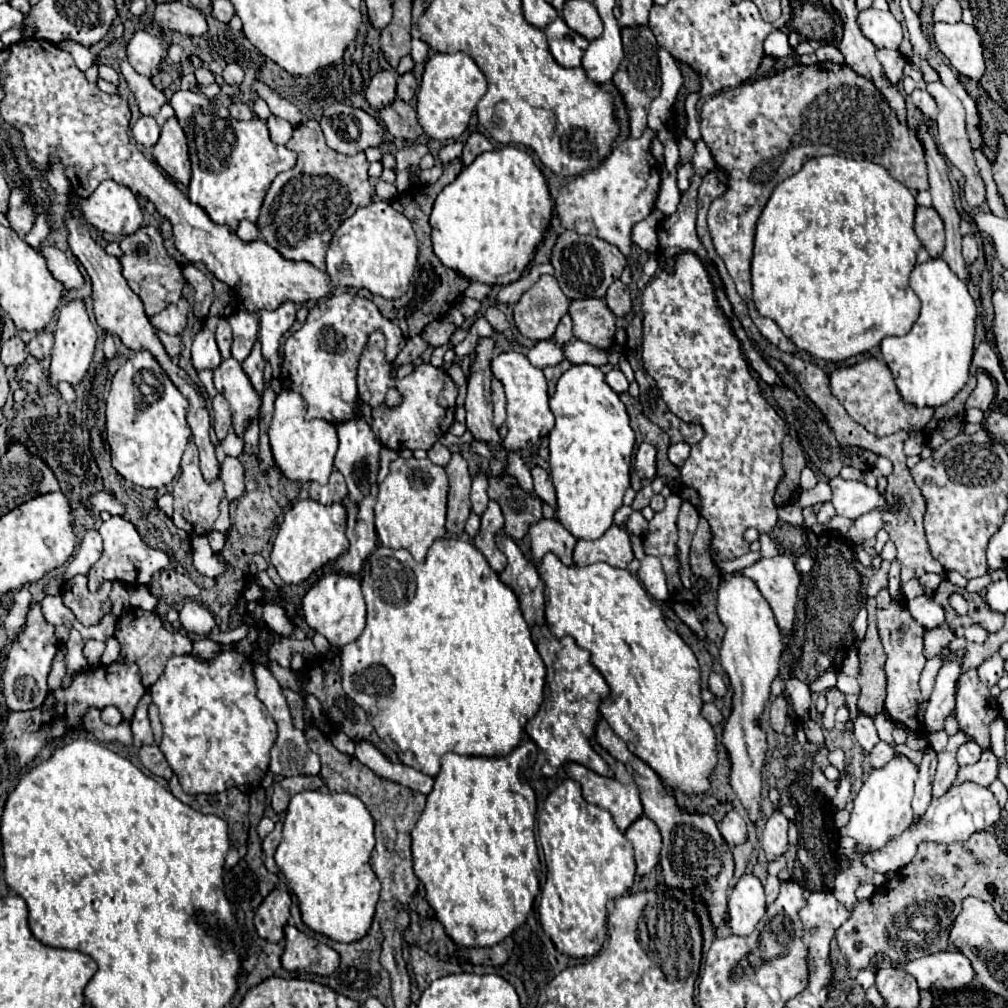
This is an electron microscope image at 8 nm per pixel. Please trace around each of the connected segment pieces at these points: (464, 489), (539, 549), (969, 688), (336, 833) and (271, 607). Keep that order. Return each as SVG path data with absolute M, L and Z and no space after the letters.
M452 454L450 464L446 466L450 478L448 490L448 512L446 512L446 530L448 534L462 534L464 524L470 516L470 486L472 478L468 474L468 464L460 454Z
M542 518L534 522L528 530L532 542L532 562L538 564L546 552L554 552L564 564L572 562L572 550L576 546L576 538L556 520L556 518Z
M974 668L966 670L958 682L956 694L956 710L954 716L968 736L972 736L982 748L990 746L988 726L1000 714L998 704L990 694L990 688L980 682L978 672Z
M306 790L292 796L284 818L284 840L274 859L296 894L302 922L334 942L356 942L372 924L380 882L370 868L374 818L358 796Z
M264 604L262 606L262 616L264 616L264 622L280 636L286 636L286 634L292 634L294 632L294 626L292 622L286 618L286 612L282 606L278 604Z

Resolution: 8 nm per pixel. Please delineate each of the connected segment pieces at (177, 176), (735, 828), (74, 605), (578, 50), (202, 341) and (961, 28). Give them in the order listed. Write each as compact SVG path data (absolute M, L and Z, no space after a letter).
M176 118L166 120L162 126L160 138L152 148L152 156L156 164L176 182L188 186L190 182L190 160L188 160L188 146L186 136Z
M728 810L718 828L730 846L738 846L746 840L746 820L736 810Z
M78 574L64 584L62 600L84 626L94 626L102 620L102 616L110 608L110 600L108 600L110 588L112 584L104 582L100 590L92 594L86 586L86 576Z
M556 18L546 26L546 38L554 60L564 68L578 68L582 62L582 54L590 44L584 36L570 30L562 18Z
M207 317L204 320L204 328L196 334L192 344L192 364L200 370L214 370L222 362L220 350L214 340L214 326L218 324L218 317Z
M934 22L934 42L948 62L964 76L980 80L984 74L984 56L978 32L964 22Z

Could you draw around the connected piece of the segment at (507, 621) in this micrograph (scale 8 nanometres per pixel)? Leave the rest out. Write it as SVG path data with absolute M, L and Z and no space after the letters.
M458 538L436 540L432 544L432 548L428 550L426 562L422 562L422 564L414 562L414 558L408 550L392 550L392 548L380 546L364 562L362 572L360 572L360 580L362 580L362 594L364 594L366 606L368 606L366 628L356 642L342 648L340 672L342 672L344 692L360 708L366 710L368 720L374 726L376 734L398 754L398 758L406 766L410 766L410 768L414 768L426 776L432 776L432 778L440 772L440 758L446 752L468 754L468 756L488 756L488 758L510 754L522 742L526 722L538 712L538 708L542 704L546 668L544 668L544 662L542 662L536 646L532 644L530 630L524 622L524 616L520 612L520 606L518 606L514 592L504 582L500 582L498 574L488 566L486 558L470 542L462 542Z

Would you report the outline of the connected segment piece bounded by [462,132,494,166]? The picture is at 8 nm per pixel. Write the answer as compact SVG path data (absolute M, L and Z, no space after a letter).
M480 132L470 134L470 138L468 138L466 144L464 144L464 152L462 152L462 162L464 162L464 166L472 164L478 154L482 154L482 152L486 152L486 150L492 150L492 148L494 148L494 146L490 144L490 140L488 140L484 134L480 134Z

